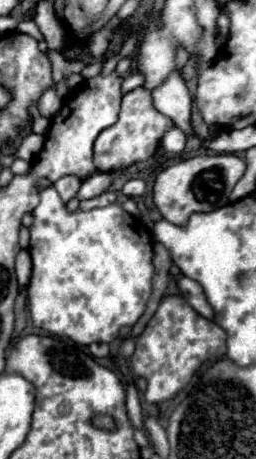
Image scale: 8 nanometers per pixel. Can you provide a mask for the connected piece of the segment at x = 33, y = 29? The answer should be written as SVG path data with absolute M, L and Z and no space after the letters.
M33 20L22 21L18 24L16 30L20 33L30 35L37 41L44 40L42 33Z

